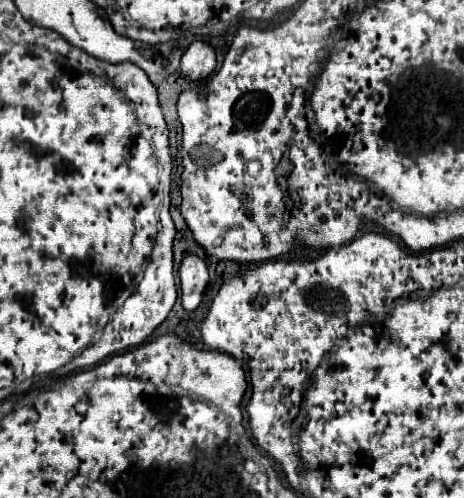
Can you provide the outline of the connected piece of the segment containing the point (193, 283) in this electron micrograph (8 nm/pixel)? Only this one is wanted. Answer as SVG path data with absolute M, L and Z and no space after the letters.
M186 254L180 264L180 300L184 310L192 312L202 302L204 290L209 282L209 272L204 260L196 254Z

